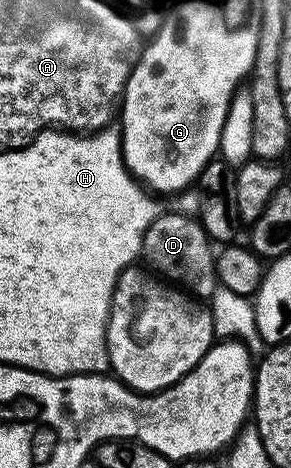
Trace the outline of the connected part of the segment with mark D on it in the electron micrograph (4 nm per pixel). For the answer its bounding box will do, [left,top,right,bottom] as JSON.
[141,211,218,299]

